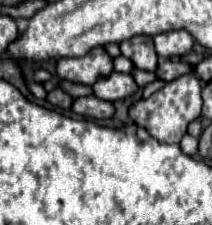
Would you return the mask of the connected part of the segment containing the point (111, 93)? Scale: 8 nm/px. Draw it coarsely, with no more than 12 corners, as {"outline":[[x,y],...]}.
{"outline":[[112,71],[92,89],[98,99],[118,101],[138,91],[132,75]]}

